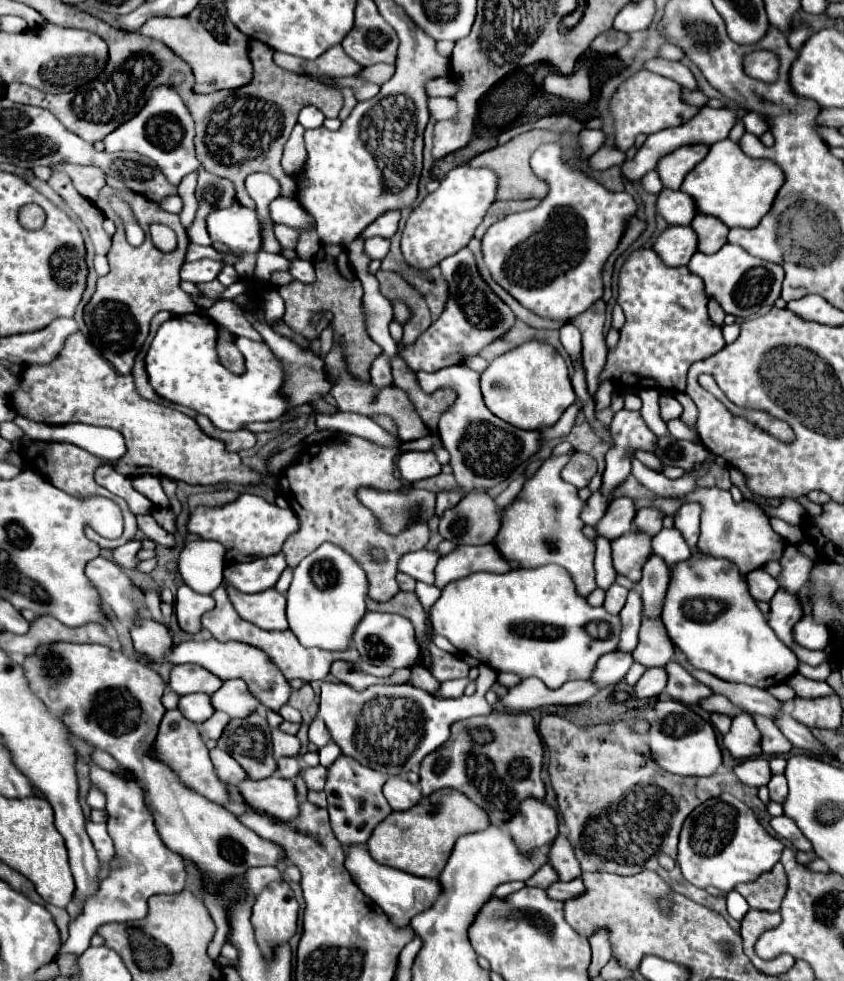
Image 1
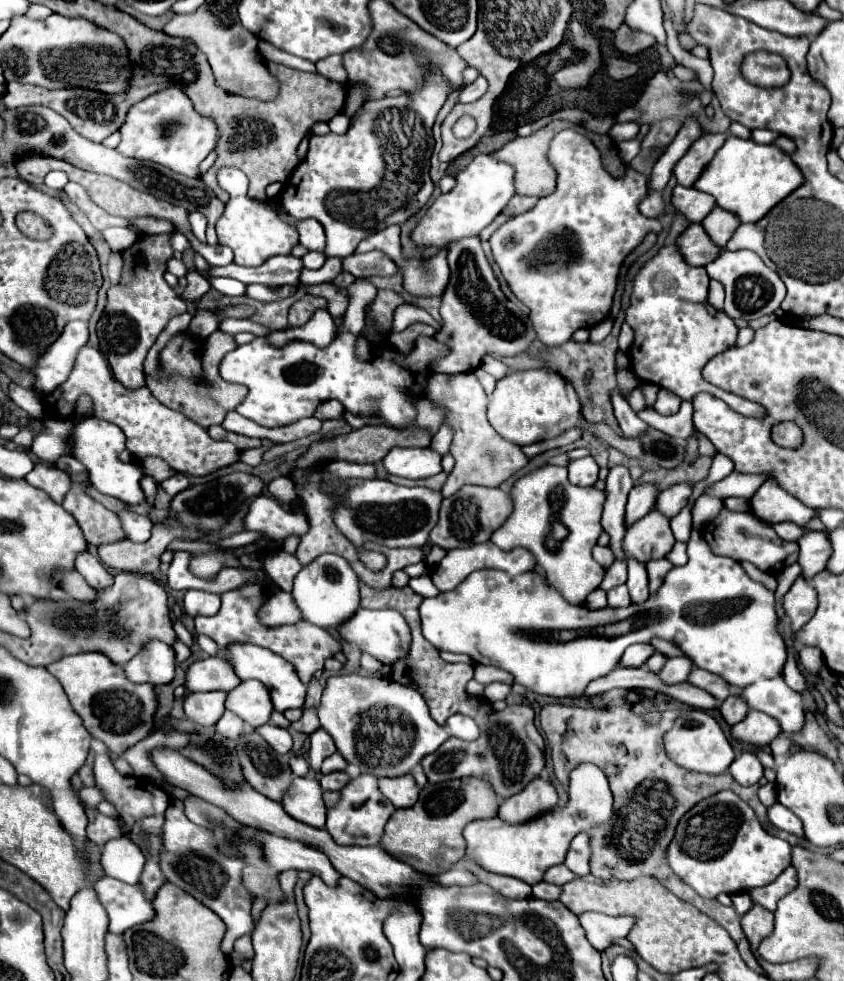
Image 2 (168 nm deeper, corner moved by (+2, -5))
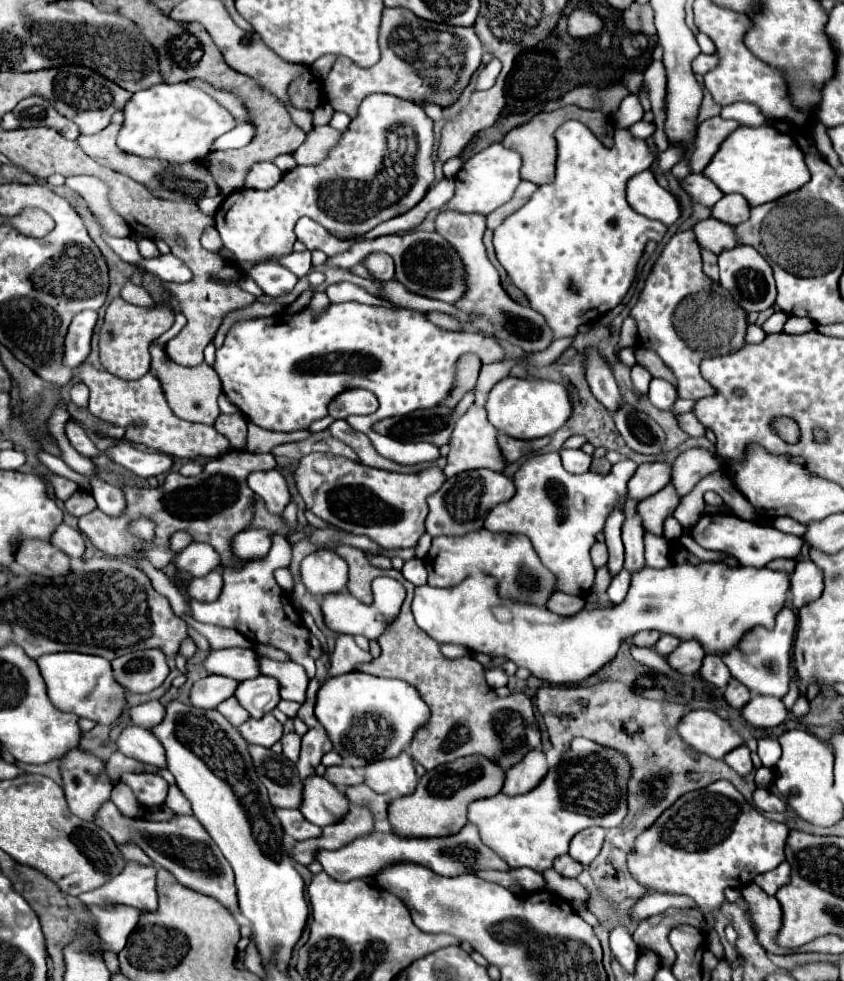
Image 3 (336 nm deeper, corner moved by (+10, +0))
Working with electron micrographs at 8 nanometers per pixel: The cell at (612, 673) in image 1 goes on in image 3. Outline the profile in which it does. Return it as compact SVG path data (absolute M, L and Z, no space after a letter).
M640 631L632 637L632 641L640 647L654 647L656 641L660 639L660 633L658 631Z

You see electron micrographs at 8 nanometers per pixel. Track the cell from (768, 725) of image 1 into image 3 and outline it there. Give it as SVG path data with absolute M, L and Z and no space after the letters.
M758 739L758 757L764 767L774 767L780 759L780 743L776 739Z

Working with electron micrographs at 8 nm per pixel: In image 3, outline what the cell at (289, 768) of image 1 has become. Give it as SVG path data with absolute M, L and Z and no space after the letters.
M286 733L280 741L284 745L284 755L290 759L290 761L298 761L298 755L300 755L300 735L298 733Z

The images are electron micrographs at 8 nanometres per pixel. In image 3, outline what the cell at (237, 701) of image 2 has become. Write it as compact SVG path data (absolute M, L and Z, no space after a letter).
M256 677L242 681L240 687L236 689L236 699L246 707L250 717L260 719L262 715L270 713L278 701L280 701L280 683L274 677Z

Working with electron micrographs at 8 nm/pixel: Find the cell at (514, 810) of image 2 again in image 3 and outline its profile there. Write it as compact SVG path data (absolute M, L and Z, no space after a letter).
M540 749L530 751L528 755L524 755L520 763L516 763L516 767L510 767L506 771L506 781L502 791L506 795L520 795L532 791L544 779L546 773L548 773L546 755Z

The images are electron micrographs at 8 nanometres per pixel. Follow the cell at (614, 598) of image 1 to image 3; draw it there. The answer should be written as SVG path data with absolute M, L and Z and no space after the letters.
M622 569L622 571L612 579L612 583L610 583L606 595L608 595L608 599L610 599L612 603L618 605L618 603L624 601L626 593L628 593L628 587L630 587L630 573Z

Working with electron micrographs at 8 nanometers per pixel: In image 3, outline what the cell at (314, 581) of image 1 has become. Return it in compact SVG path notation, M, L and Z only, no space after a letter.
M318 549L310 553L302 561L300 573L306 589L318 597L344 591L348 583L348 565L332 549Z

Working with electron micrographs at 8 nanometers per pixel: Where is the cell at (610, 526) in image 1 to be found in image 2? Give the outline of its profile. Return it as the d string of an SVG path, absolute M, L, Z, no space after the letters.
M642 484L642 486L634 486L630 490L628 496L628 504L626 504L626 526L632 526L636 520L640 520L642 516L646 516L656 502L656 488L652 484Z

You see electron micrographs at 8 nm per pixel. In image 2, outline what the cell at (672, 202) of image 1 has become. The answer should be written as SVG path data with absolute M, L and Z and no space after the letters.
M676 186L672 192L672 204L688 222L702 222L714 208L714 198L694 188Z

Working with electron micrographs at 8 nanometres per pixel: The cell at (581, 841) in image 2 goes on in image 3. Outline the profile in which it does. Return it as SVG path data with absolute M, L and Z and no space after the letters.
M588 827L580 831L570 843L570 855L582 865L590 865L592 859L596 859L596 855L602 849L604 837L606 837L606 829L600 827Z

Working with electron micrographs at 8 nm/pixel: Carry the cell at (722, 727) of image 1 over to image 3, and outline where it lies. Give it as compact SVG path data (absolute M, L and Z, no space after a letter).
M730 679L728 687L724 691L724 699L728 701L728 705L732 705L736 709L742 709L744 703L748 703L748 699L750 699L750 691L748 691L748 687L736 683L736 679Z

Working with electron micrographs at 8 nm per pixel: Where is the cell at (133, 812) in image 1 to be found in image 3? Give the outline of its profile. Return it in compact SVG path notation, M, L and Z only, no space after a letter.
M124 773L122 781L132 787L144 807L162 805L168 795L168 783L154 773Z

